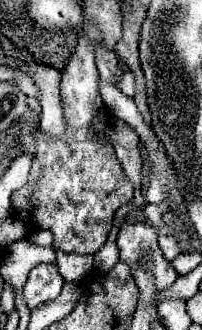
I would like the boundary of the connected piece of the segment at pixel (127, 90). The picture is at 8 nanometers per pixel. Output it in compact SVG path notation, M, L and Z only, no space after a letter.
M125 72L125 74L121 76L121 80L117 82L117 88L119 88L125 96L133 98L133 94L135 94L135 80L133 80L133 74L131 74L131 72Z

